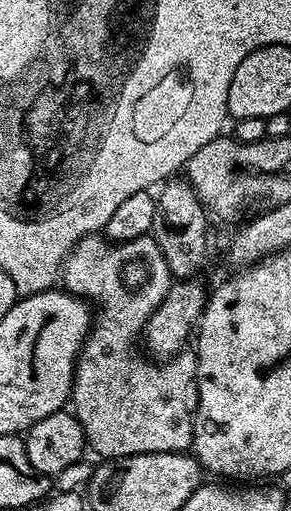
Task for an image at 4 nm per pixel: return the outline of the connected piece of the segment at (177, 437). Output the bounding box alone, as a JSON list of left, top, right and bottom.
[59,235,197,459]

